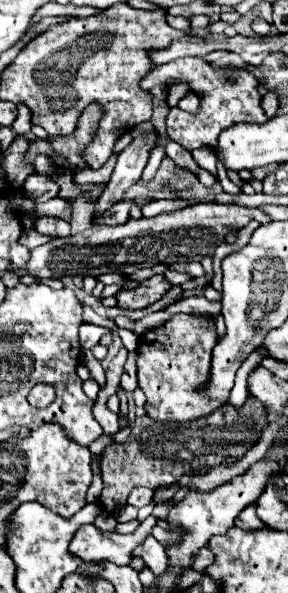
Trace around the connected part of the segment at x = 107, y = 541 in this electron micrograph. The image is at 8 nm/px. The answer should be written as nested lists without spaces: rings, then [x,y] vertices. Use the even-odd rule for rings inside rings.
[[[148,516],[144,522],[140,522],[140,526],[132,534],[108,532],[106,536],[106,532],[88,524],[74,534],[68,550],[74,556],[78,556],[82,562],[108,560],[112,564],[126,566],[134,558],[134,548],[140,546],[152,534],[154,526],[156,526],[156,518]]]

